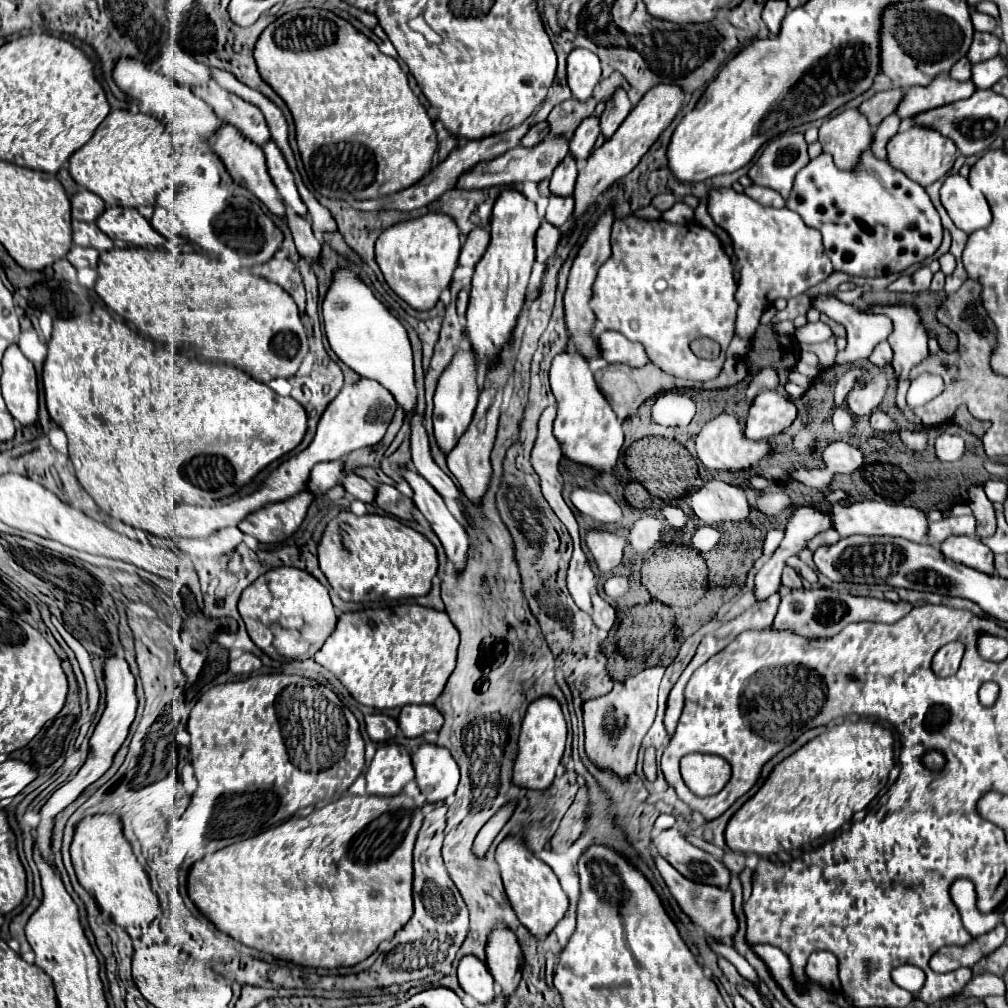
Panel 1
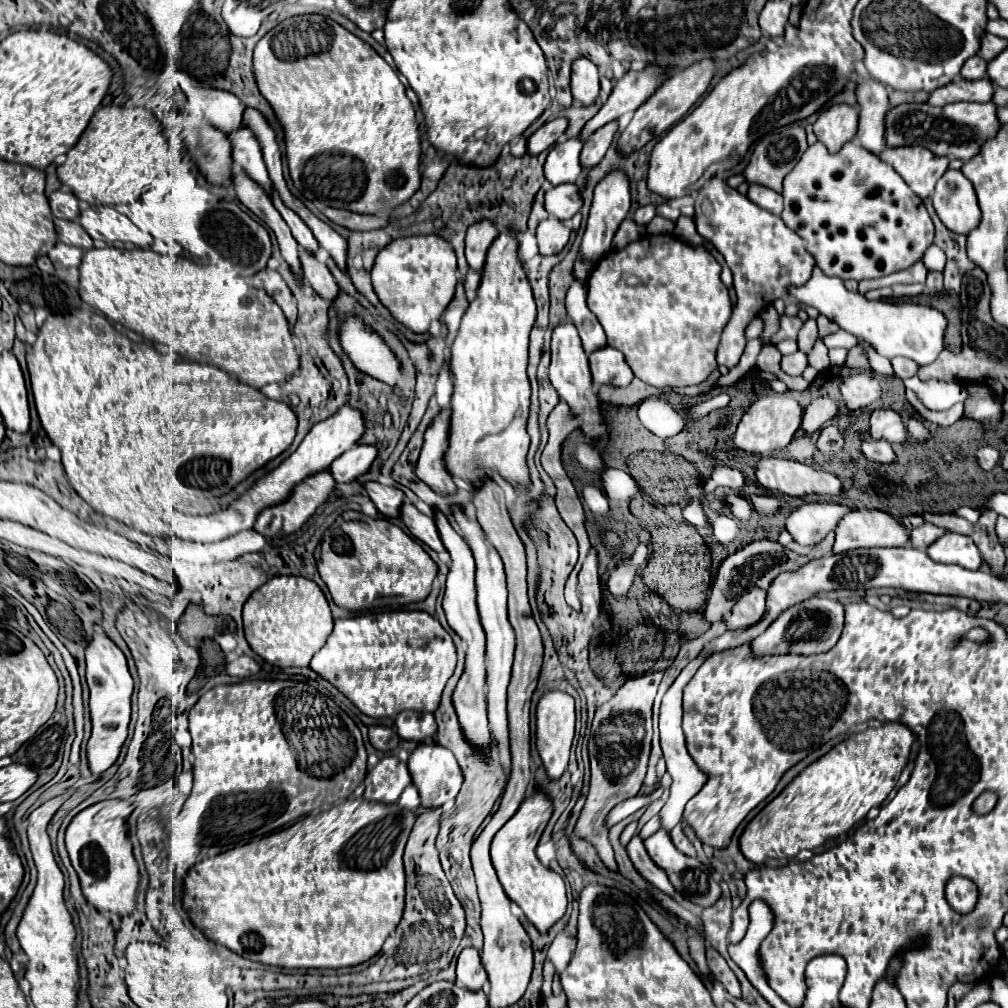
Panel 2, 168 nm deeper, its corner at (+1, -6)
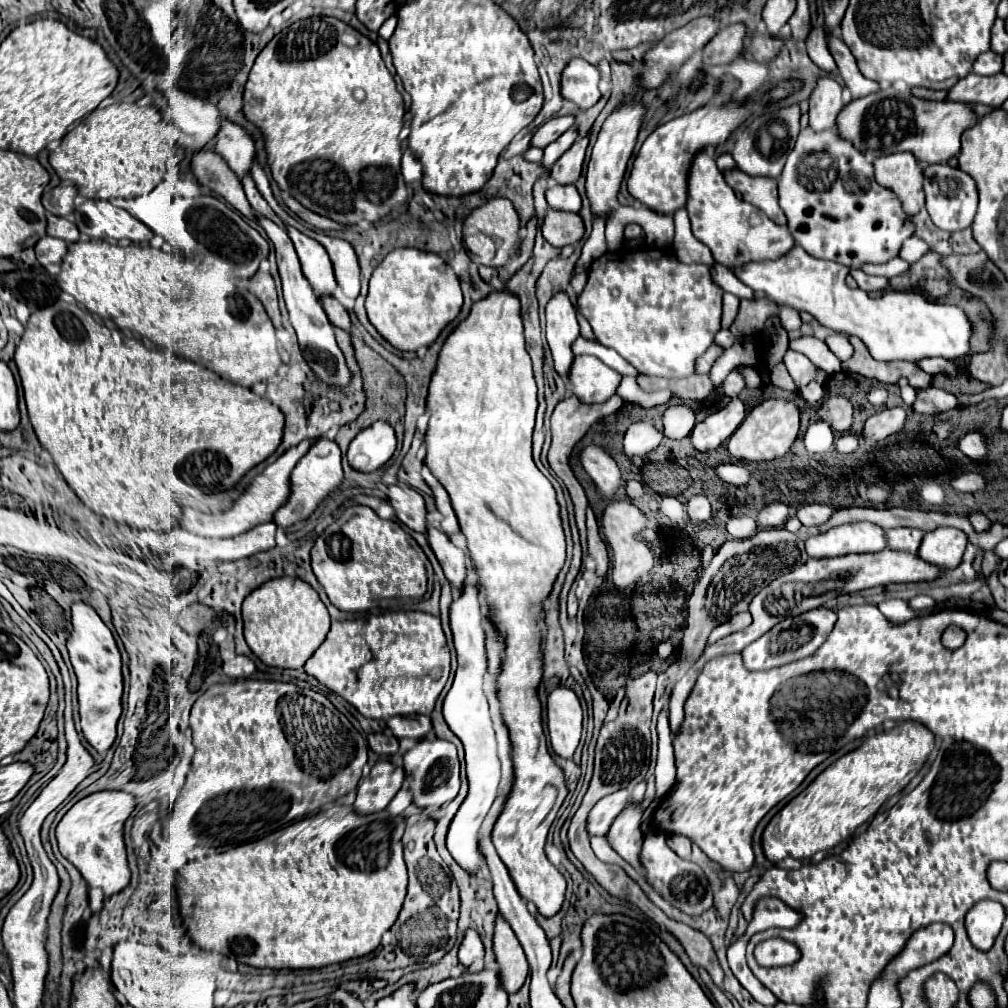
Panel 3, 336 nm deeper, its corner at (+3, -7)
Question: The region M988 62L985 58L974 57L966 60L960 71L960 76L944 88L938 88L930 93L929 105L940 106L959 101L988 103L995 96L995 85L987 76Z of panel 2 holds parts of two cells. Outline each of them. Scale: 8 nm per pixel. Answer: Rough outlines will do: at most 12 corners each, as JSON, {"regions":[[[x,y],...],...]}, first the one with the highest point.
{"regions":[[[978,54],[967,59],[960,76],[971,81],[987,76],[988,62]],[[958,76],[930,93],[940,107],[959,101],[988,103],[995,88],[988,76]]]}

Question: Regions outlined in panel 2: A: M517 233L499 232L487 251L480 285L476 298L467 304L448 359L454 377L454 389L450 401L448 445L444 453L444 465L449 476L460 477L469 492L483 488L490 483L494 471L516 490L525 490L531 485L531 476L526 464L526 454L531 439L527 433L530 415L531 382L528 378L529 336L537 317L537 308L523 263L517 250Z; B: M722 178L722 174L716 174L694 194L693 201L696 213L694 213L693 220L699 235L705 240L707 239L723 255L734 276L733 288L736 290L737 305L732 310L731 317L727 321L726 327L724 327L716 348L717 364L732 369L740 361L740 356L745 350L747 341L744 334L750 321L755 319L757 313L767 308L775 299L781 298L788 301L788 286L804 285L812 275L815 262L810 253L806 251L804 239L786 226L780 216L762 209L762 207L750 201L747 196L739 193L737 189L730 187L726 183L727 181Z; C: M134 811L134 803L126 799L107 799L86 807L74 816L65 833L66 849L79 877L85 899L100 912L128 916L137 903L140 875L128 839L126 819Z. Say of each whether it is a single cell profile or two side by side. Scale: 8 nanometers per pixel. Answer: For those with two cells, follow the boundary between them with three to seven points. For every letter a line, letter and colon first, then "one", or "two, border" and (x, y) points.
A: one
B: one
C: one

